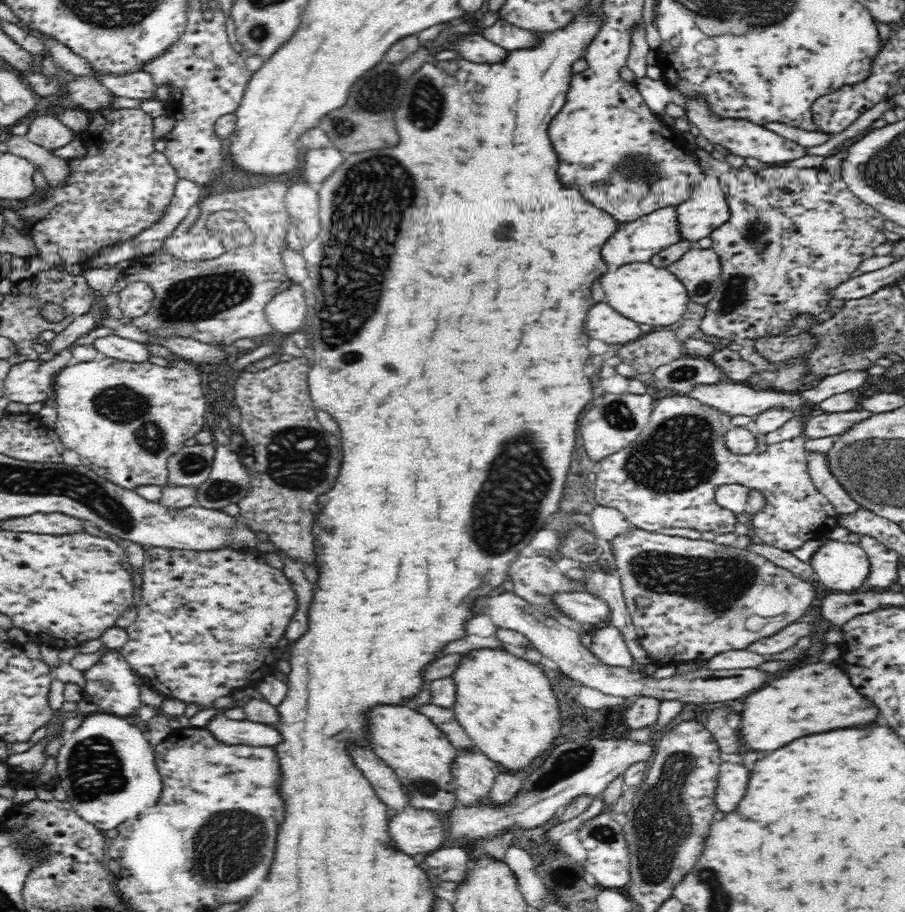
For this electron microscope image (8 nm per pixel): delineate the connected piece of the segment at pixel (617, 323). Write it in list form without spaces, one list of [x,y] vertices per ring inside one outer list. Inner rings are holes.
[[[604,302],[590,308],[586,318],[586,334],[609,345],[623,345],[644,335],[637,322],[618,314]]]

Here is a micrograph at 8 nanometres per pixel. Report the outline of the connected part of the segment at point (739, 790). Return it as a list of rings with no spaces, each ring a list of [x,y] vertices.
[[[722,762],[719,766],[718,782],[714,802],[720,812],[732,812],[746,792],[748,770],[744,766]]]

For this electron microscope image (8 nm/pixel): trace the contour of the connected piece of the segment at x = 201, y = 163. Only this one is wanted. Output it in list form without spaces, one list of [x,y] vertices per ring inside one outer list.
[[[191,4],[186,30],[180,34],[174,47],[144,64],[138,64],[138,70],[152,75],[157,86],[168,84],[170,88],[166,113],[175,120],[175,125],[162,138],[165,142],[163,153],[179,179],[192,181],[198,186],[212,182],[214,170],[225,165],[226,152],[222,149],[222,138],[215,132],[215,124],[221,116],[234,113],[239,107],[253,75],[246,69],[244,58],[228,41],[225,18],[217,15],[210,22],[204,20],[200,4]]]

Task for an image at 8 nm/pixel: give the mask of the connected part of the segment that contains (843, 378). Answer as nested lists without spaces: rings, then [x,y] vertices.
[[[846,370],[824,377],[816,388],[805,387],[801,394],[813,405],[820,404],[838,394],[858,392],[858,389],[868,382],[869,376],[872,375],[868,370]]]

